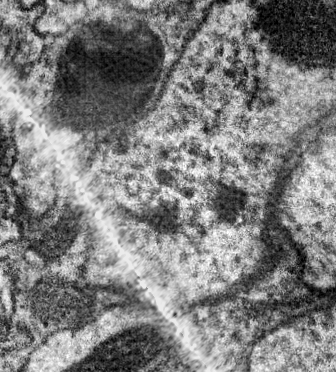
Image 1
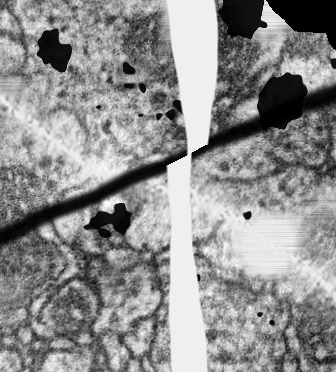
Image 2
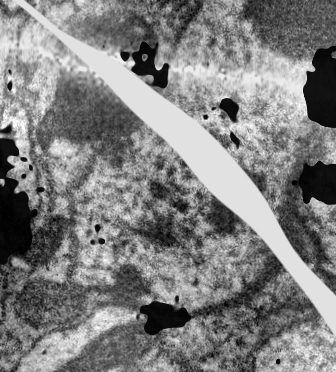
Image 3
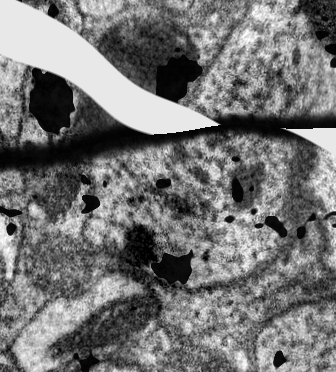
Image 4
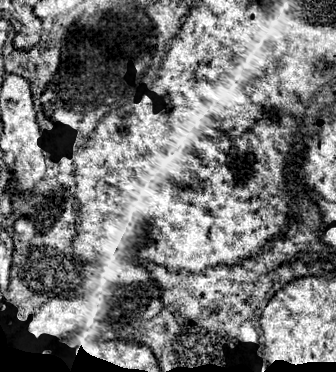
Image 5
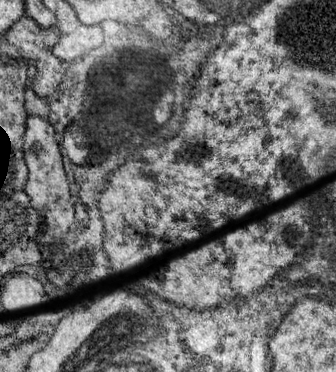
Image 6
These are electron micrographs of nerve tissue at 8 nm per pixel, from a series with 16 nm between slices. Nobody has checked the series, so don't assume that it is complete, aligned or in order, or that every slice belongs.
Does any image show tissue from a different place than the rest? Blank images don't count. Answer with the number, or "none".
2

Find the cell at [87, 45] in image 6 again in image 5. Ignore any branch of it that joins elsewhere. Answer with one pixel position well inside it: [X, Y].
[57, 0]

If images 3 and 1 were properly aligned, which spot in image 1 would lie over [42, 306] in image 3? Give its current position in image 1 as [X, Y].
[53, 303]

